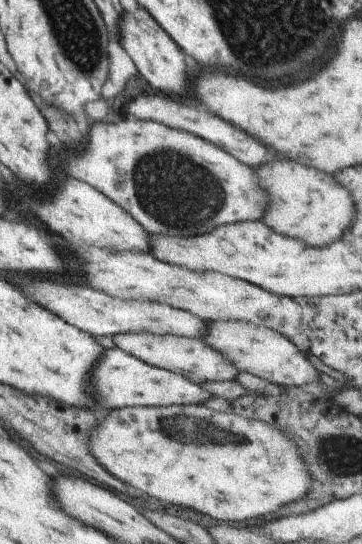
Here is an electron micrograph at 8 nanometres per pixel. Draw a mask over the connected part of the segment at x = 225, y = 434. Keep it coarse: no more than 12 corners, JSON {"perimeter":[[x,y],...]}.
{"perimeter":[[197,405],[109,410],[117,479],[251,523],[311,489],[265,421]]}

